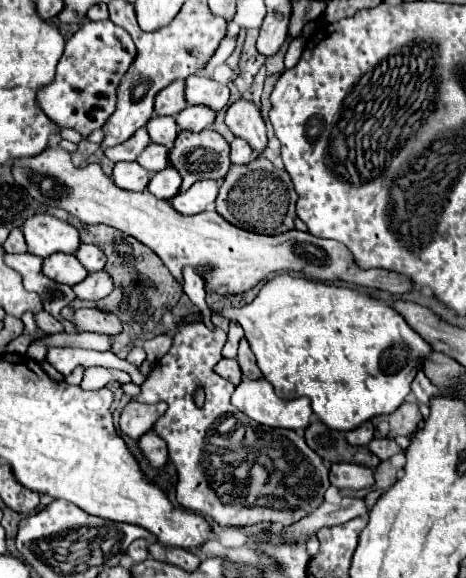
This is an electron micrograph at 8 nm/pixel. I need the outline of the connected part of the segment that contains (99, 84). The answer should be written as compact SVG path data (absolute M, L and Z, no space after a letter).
M86 20L82 24L82 28L66 40L64 54L62 54L58 66L56 66L54 82L50 82L48 88L38 90L38 106L42 108L42 112L50 120L56 122L56 126L60 126L60 128L72 128L72 130L80 132L82 138L86 138L90 132L102 128L104 122L106 122L106 118L110 118L110 114L114 112L114 106L116 106L116 88L118 88L122 76L126 74L126 70L130 68L134 56L136 56L134 42L132 42L130 34L124 28L116 26L112 20L100 20L100 22Z

